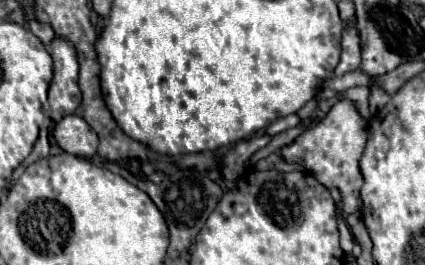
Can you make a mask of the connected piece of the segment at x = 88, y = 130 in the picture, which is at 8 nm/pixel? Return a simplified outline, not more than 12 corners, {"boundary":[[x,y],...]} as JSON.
{"boundary":[[78,115],[54,129],[56,143],[72,155],[94,157],[96,131]]}

